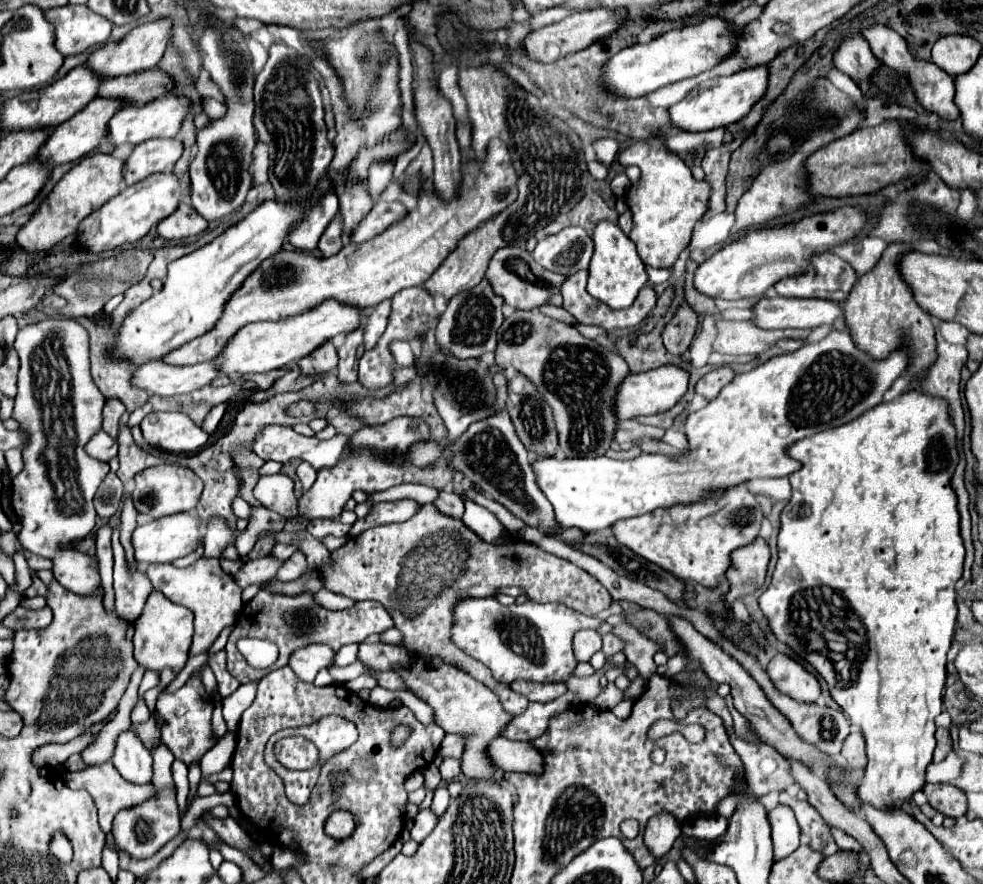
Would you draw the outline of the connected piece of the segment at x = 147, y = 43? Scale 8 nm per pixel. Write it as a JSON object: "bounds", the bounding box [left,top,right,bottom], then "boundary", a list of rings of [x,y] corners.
{"bounds":[89,17,173,79],"boundary":[[[169,17],[157,19],[153,23],[139,25],[131,33],[127,33],[123,39],[109,41],[109,43],[101,45],[97,51],[93,51],[91,57],[89,57],[89,67],[93,71],[97,71],[103,79],[129,75],[129,73],[143,71],[147,67],[155,67],[161,61],[167,45],[171,43],[171,27],[173,27],[173,21]]]}

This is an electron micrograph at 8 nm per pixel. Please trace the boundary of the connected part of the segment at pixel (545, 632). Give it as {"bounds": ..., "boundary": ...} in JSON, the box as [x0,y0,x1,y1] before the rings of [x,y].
{"bounds":[451,597,601,683],"boundary":[[[465,597],[453,607],[451,641],[469,657],[487,665],[497,681],[511,683],[515,679],[537,683],[567,681],[577,661],[571,639],[579,629],[597,629],[601,620],[581,615],[559,603],[501,605],[495,597]]]}

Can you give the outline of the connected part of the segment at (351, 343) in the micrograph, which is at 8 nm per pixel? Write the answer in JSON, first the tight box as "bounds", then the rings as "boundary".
{"bounds":[337,327,363,383],"boundary":[[[363,327],[355,331],[355,335],[347,335],[343,347],[337,351],[339,353],[339,381],[341,383],[355,383],[355,367],[363,355]]]}

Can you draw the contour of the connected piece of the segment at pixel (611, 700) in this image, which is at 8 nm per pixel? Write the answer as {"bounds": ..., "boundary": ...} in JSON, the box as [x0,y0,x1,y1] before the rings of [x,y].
{"bounds":[591,683,623,709],"boundary":[[[607,683],[607,687],[591,701],[591,705],[601,709],[613,709],[623,699],[623,691],[619,691],[613,683]]]}

